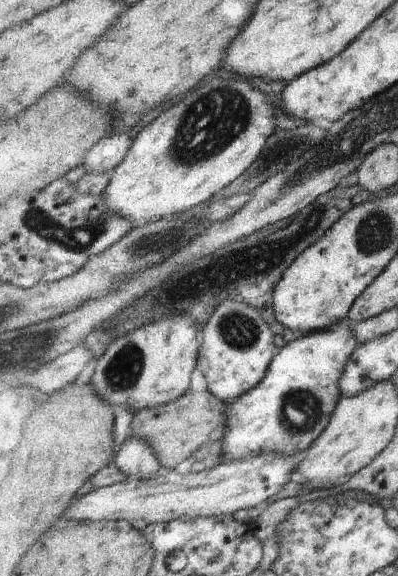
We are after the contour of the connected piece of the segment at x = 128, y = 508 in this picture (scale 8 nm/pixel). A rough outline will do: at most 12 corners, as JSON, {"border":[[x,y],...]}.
{"border":[[293,455],[170,470],[73,498],[62,518],[147,524],[267,502]]}

